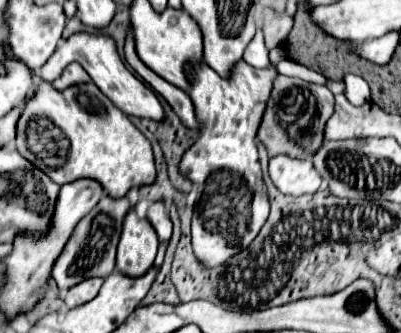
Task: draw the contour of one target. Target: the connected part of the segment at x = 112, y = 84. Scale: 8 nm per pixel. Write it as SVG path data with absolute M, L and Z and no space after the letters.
M77 32L71 38L65 40L65 44L59 44L57 52L43 64L39 78L43 82L53 82L57 80L57 76L61 76L61 72L71 64L77 62L85 68L85 72L91 76L91 80L99 86L99 90L109 96L109 100L113 100L113 104L117 104L117 108L121 108L127 116L137 116L137 118L147 118L147 120L155 120L161 122L165 120L165 110L157 98L157 94L137 76L133 76L127 66L121 62L119 54L117 54L117 46L113 42L113 38L103 36L103 34L87 34L87 32Z

